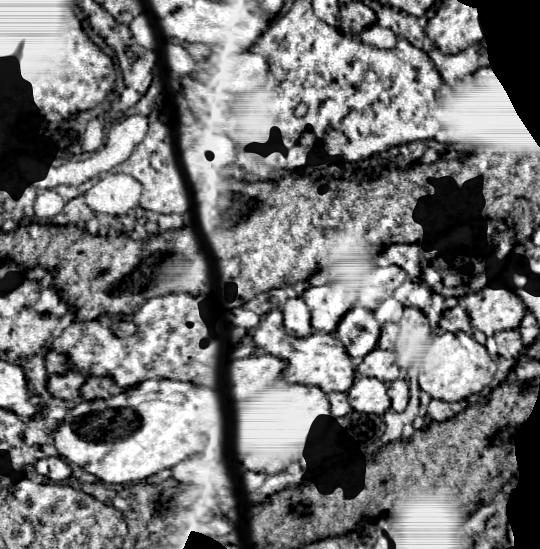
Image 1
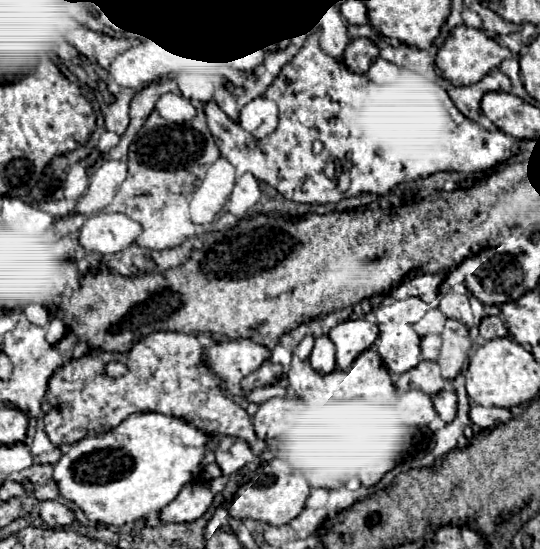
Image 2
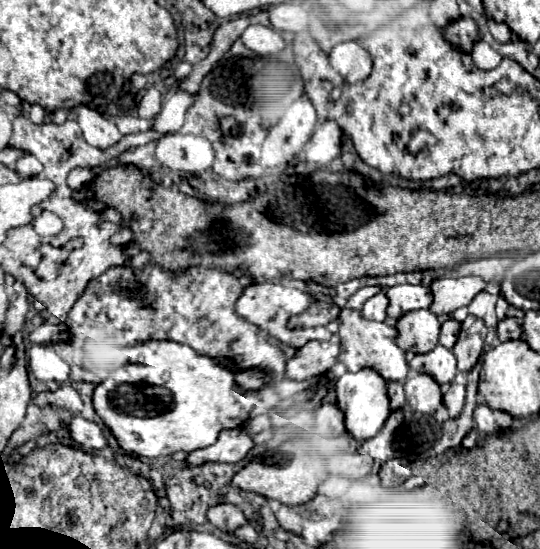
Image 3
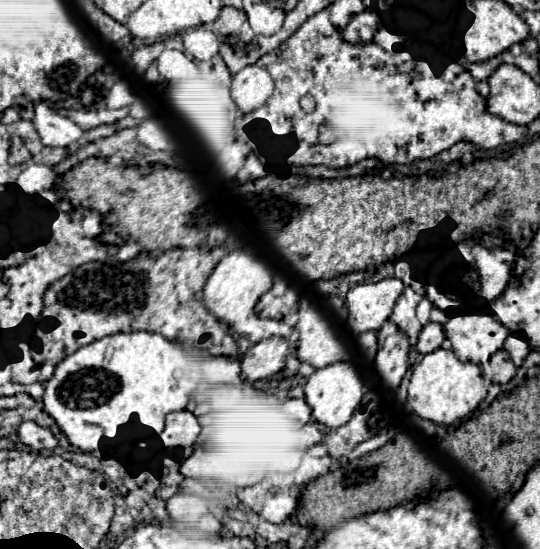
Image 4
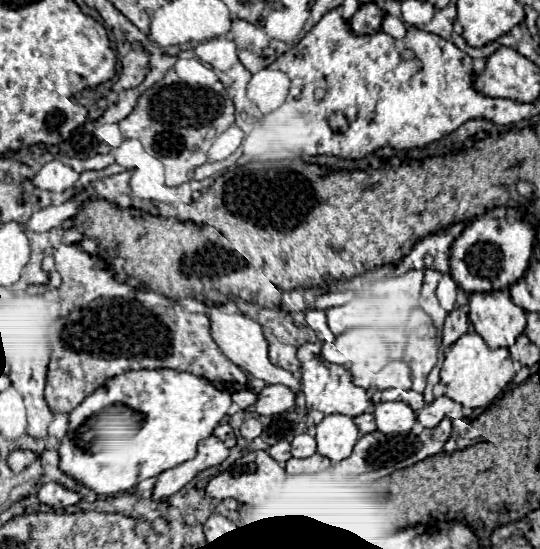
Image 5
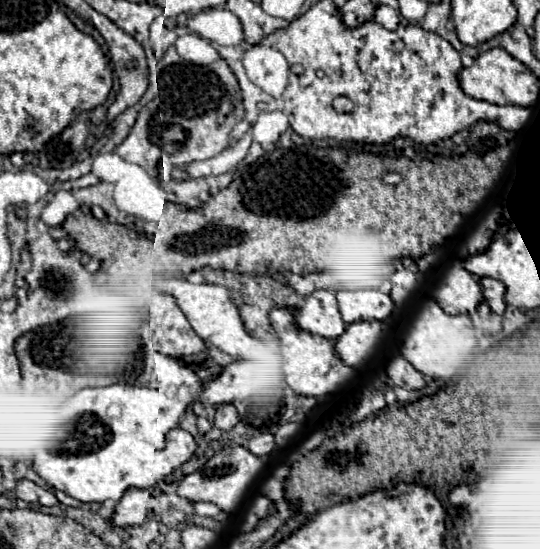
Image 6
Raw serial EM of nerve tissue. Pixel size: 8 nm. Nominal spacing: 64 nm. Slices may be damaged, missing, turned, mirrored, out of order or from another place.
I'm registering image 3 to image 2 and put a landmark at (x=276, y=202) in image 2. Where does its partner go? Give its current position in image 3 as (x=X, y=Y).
(x=353, y=169)

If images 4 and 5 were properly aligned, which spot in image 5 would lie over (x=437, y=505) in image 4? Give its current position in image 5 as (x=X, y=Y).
(x=438, y=538)

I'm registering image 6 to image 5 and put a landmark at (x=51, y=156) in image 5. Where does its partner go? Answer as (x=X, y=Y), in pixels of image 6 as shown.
(x=25, y=166)

